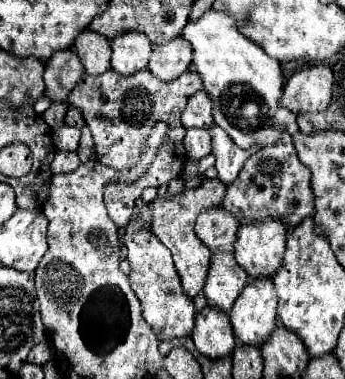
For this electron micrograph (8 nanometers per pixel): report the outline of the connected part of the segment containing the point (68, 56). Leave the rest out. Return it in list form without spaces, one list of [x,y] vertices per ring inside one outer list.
[[[62,49],[54,53],[52,59],[46,61],[46,71],[44,71],[46,95],[52,101],[66,101],[68,93],[80,81],[82,73],[84,73],[82,61],[72,49]]]

